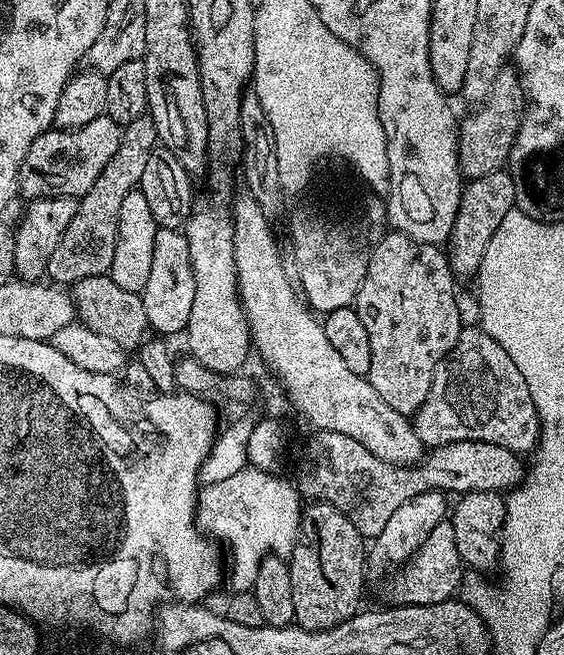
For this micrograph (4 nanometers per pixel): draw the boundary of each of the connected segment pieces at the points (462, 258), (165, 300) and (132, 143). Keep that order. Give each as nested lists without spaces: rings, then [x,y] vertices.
[[[506,170],[486,174],[477,180],[468,180],[464,193],[460,195],[458,218],[454,218],[454,230],[446,245],[448,265],[452,268],[453,277],[475,277],[482,266],[482,258],[486,254],[486,246],[490,246],[490,238],[502,226],[502,218],[516,207],[516,187],[512,176]]]
[[[157,227],[154,234],[154,259],[150,269],[150,279],[142,293],[148,327],[153,333],[164,338],[172,338],[175,332],[183,333],[190,322],[190,305],[194,303],[194,270],[190,266],[190,246],[186,246],[183,231],[175,228]]]
[[[145,114],[134,118],[134,122],[123,125],[114,158],[106,162],[102,174],[98,174],[88,193],[76,200],[74,218],[70,218],[70,226],[66,226],[54,254],[50,254],[46,276],[53,285],[71,286],[82,282],[82,278],[111,273],[114,246],[118,246],[119,210],[126,194],[139,189],[142,173],[146,171],[146,162],[157,146],[156,127],[151,116]]]

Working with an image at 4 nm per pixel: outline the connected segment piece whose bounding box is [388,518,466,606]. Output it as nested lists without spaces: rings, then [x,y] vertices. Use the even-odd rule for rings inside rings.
[[[451,519],[438,522],[438,526],[431,530],[425,544],[409,557],[407,563],[399,569],[400,572],[388,584],[388,596],[393,605],[409,604],[422,606],[423,604],[437,604],[443,600],[453,599],[465,579],[466,572],[460,562],[458,546],[454,542],[454,526]]]

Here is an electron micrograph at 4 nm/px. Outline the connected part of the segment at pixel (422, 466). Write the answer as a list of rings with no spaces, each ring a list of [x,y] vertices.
[[[319,430],[311,434],[313,436],[309,438],[308,445],[300,456],[300,465],[296,468],[296,476],[294,475],[294,483],[301,497],[308,502],[329,504],[342,510],[342,514],[346,514],[346,518],[354,522],[354,526],[365,538],[380,535],[385,529],[386,522],[393,517],[393,513],[396,513],[398,506],[402,506],[404,502],[408,502],[415,495],[422,494],[423,491],[438,490],[445,494],[452,494],[452,492],[456,492],[455,494],[466,492],[504,494],[518,488],[526,475],[525,461],[520,461],[523,459],[517,453],[506,450],[506,446],[498,446],[494,442],[474,442],[473,440],[450,442],[446,446],[431,449],[418,464],[401,466],[382,462],[382,458],[370,454],[370,450],[362,446],[362,442],[354,442],[354,438],[346,438],[346,434]]]

